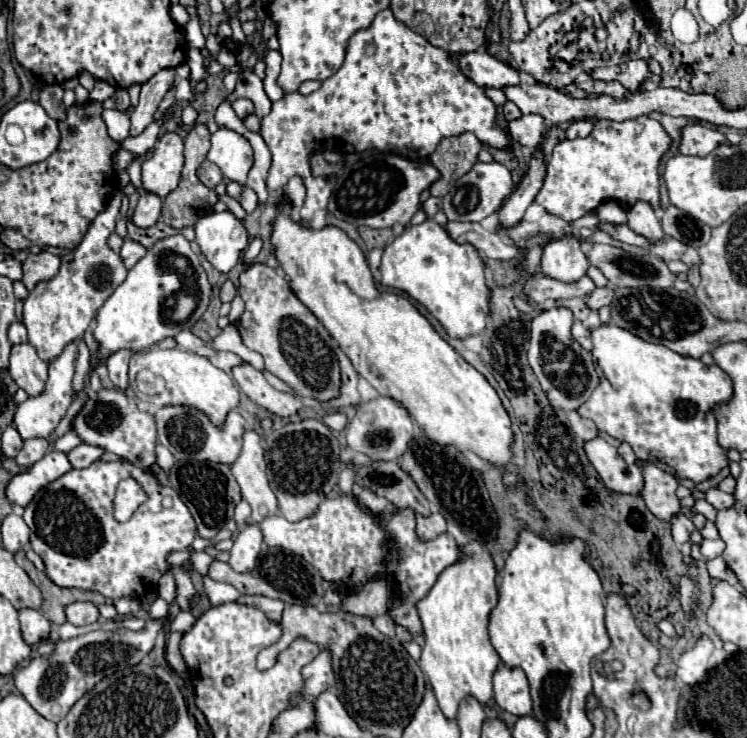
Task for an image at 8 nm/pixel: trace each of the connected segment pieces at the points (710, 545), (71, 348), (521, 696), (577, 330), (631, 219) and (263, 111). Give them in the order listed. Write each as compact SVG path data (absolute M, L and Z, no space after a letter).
M702 540L700 552L702 552L706 558L722 556L722 552L724 552L724 542L722 540Z
M70 342L60 356L56 356L54 360L48 362L48 380L44 386L44 392L40 396L28 398L26 402L18 404L16 414L14 414L14 426L18 430L18 434L28 440L28 438L46 438L48 434L54 432L54 428L58 426L58 422L62 420L62 416L66 414L72 398L74 398L74 388L72 388L72 380L74 380L74 366L78 360L78 344Z
M500 664L494 672L494 700L510 714L524 716L532 712L530 686L522 668L508 668Z
M574 322L572 324L572 336L574 336L574 340L576 342L580 342L582 344L582 348L586 348L586 350L590 350L592 348L592 340L590 340L590 330L588 328L584 328L582 326L582 322Z
M638 200L634 206L626 208L626 212L628 212L628 226L636 234L642 234L652 240L660 240L664 236L658 212L648 202Z
M242 72L238 78L238 84L234 88L234 92L230 94L232 100L238 98L250 98L254 102L255 114L258 118L266 116L270 112L270 98L266 96L264 88L262 88L262 78L256 76L254 72Z

